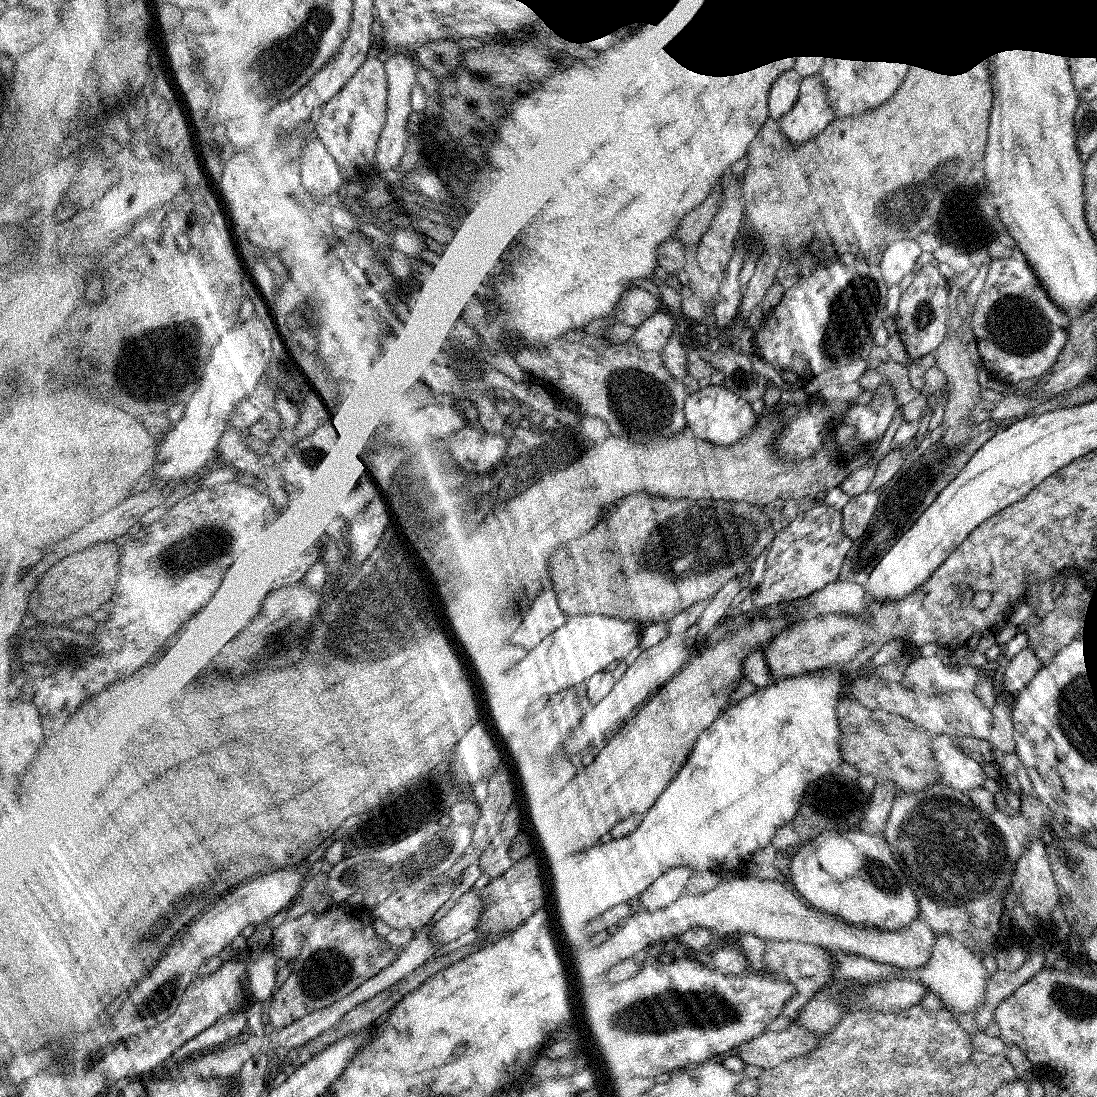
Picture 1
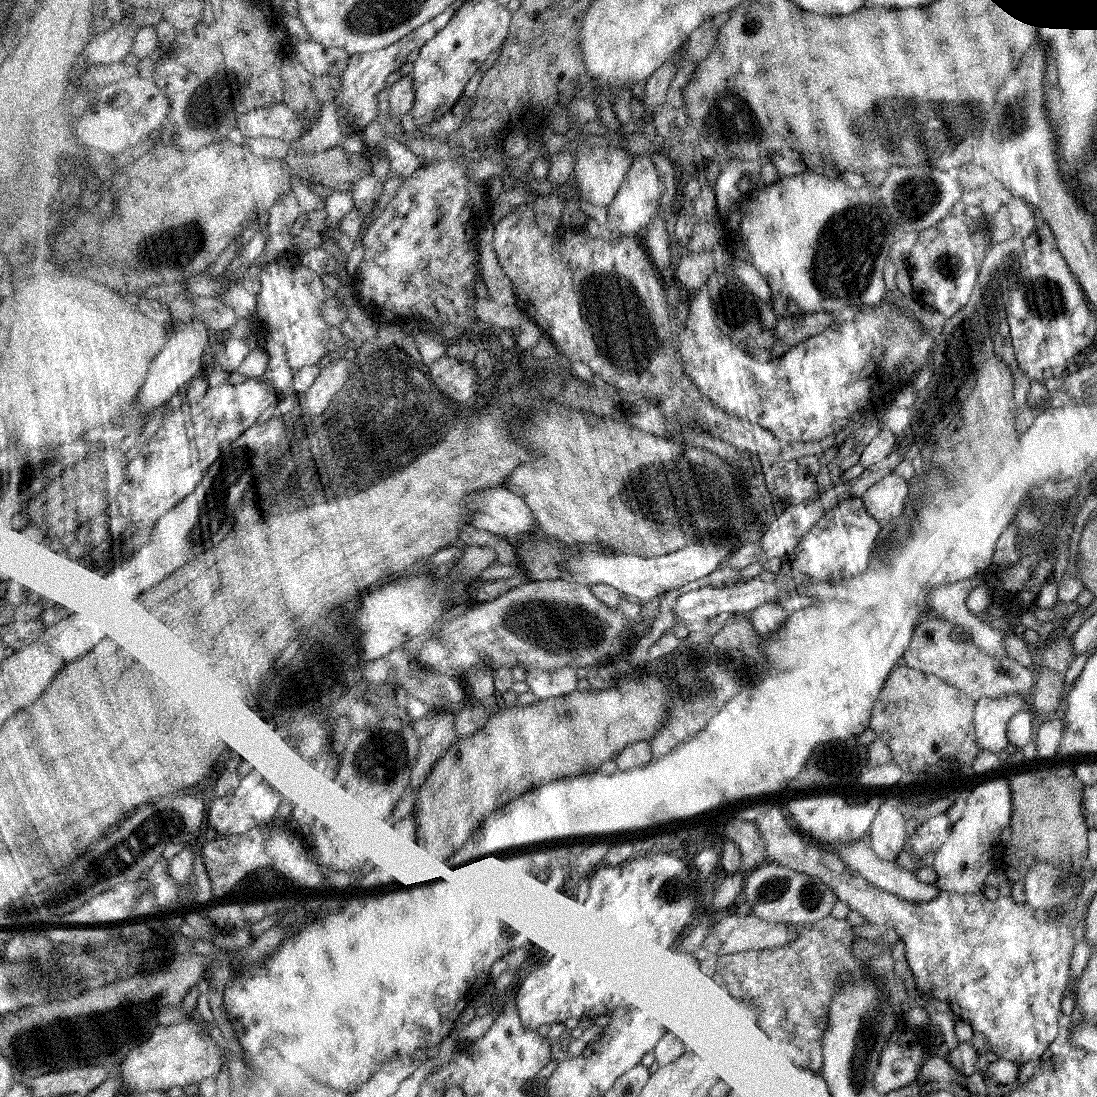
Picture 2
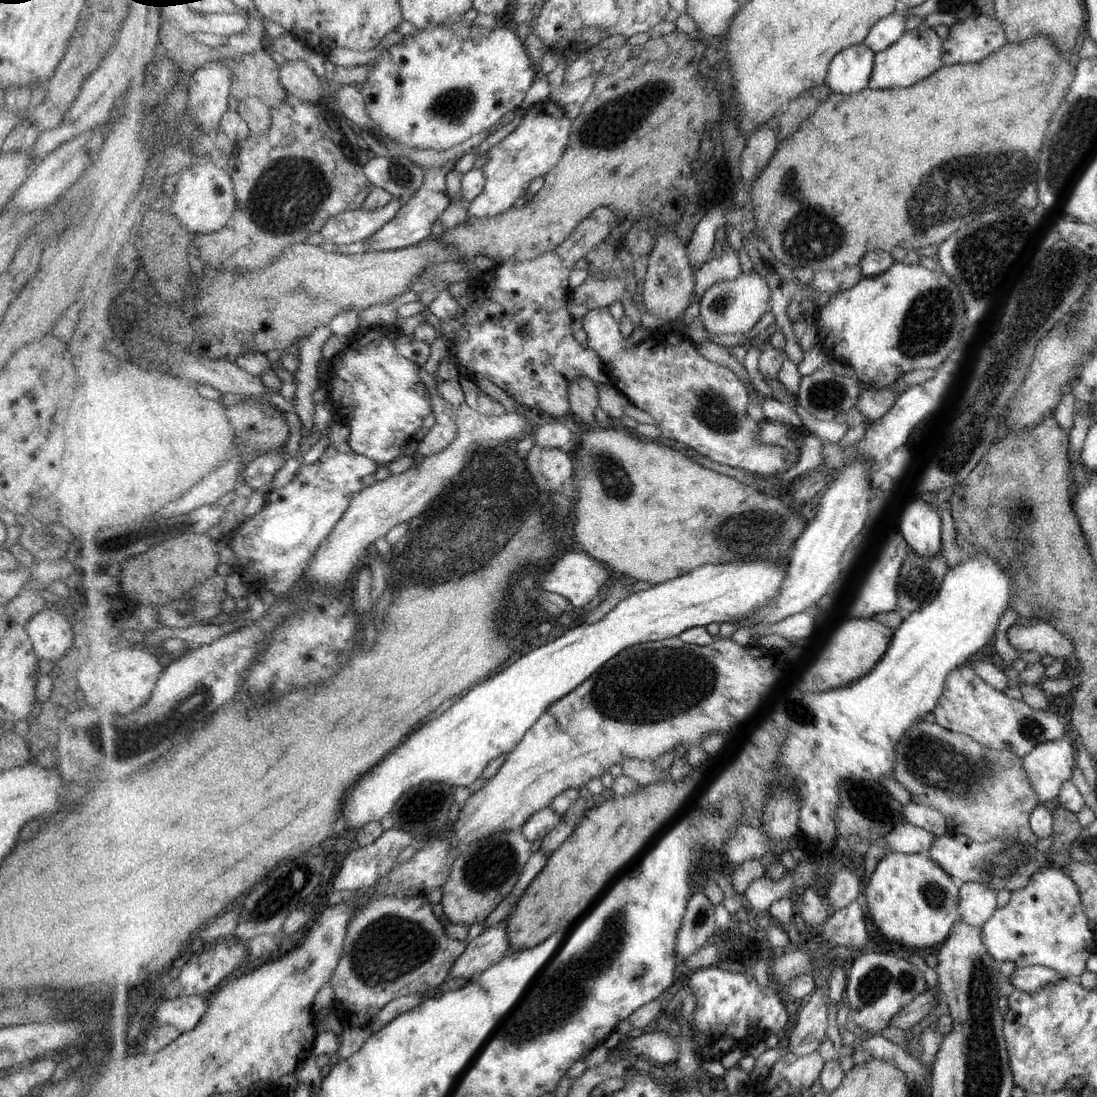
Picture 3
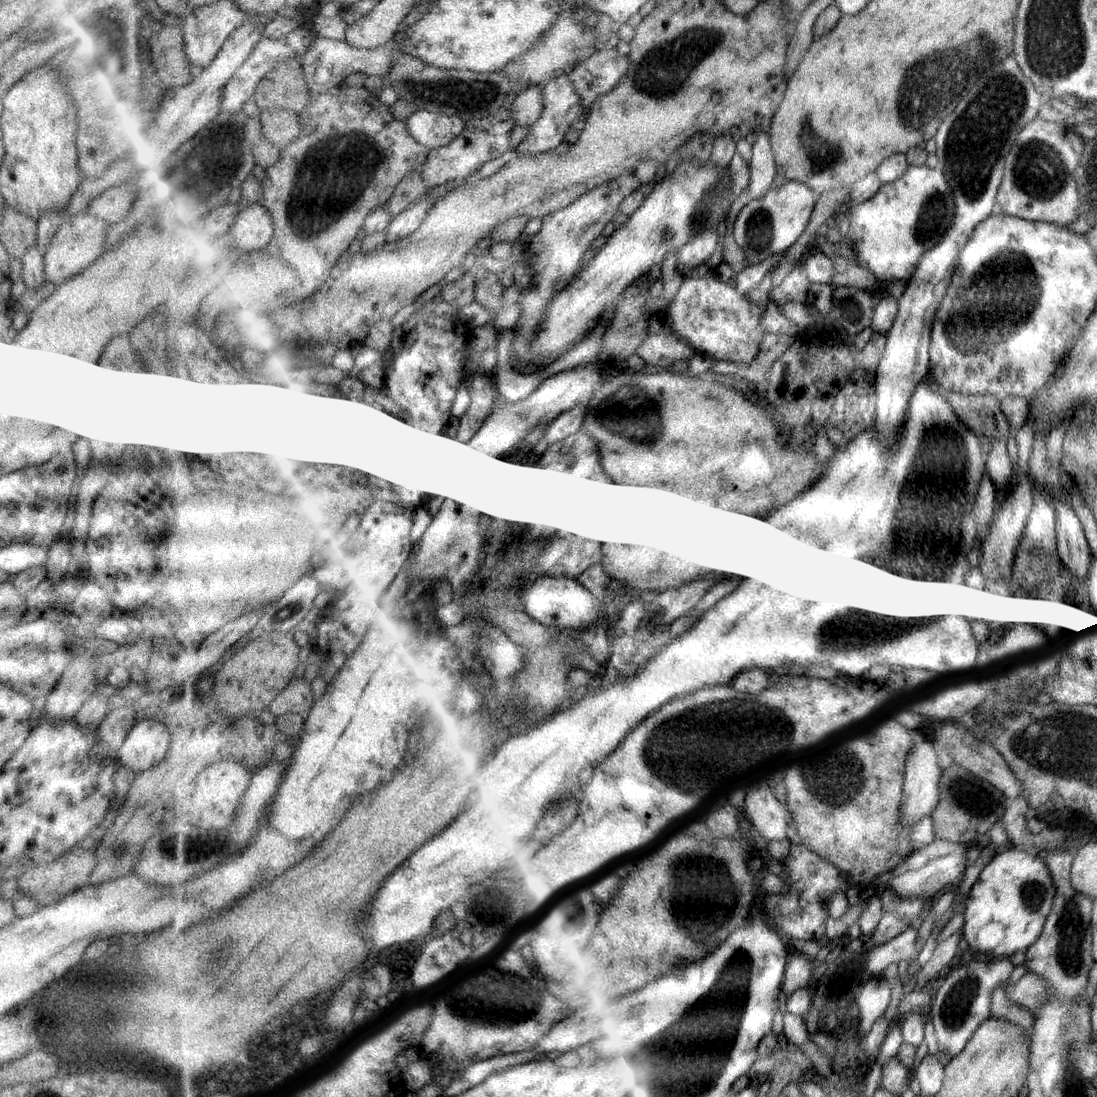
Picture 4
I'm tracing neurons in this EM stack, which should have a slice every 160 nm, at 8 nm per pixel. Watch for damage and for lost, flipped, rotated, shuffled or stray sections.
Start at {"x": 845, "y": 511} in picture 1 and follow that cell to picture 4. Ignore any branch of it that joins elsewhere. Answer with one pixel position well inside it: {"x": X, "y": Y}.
{"x": 1073, "y": 549}

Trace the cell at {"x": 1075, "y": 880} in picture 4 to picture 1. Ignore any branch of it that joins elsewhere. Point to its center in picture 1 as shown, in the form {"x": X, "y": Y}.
{"x": 956, "y": 978}

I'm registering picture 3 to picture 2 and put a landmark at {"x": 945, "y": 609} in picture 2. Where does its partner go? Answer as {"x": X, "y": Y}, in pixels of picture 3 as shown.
{"x": 970, "y": 669}

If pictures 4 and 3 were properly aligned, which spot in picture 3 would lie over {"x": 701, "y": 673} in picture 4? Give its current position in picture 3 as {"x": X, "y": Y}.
{"x": 661, "y": 625}

